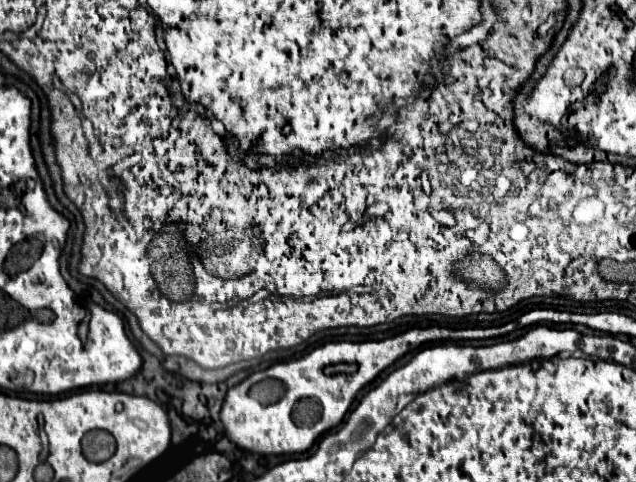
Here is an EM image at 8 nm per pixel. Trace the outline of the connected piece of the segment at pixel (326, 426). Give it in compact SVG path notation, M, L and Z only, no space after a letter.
M426 327L408 329L384 341L338 341L320 345L300 359L276 363L232 387L220 411L224 429L238 447L259 456L305 452L324 433L334 431L342 423L358 391L402 355L424 343L460 339L464 339L464 329Z

